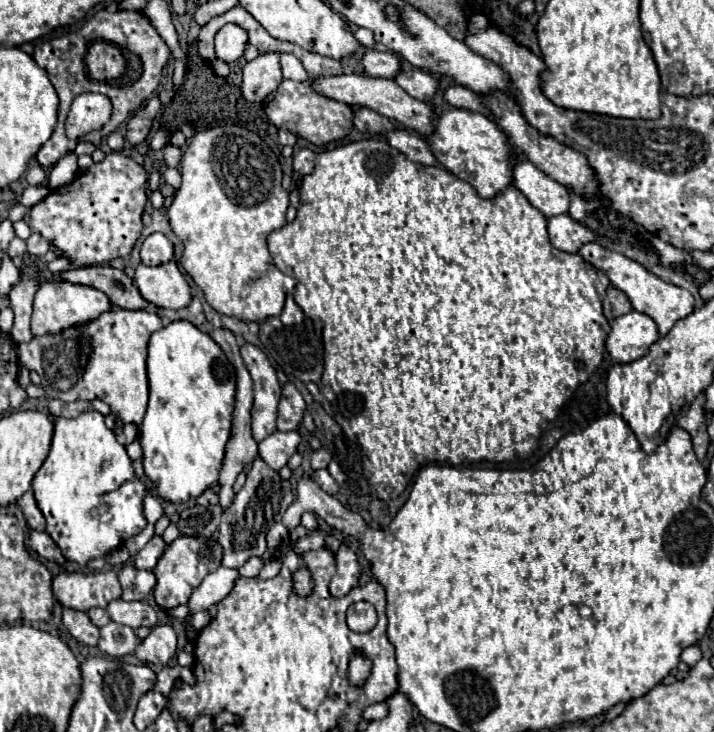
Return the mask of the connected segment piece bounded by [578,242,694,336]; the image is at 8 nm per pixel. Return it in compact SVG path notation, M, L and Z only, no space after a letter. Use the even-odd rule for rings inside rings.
M596 242L584 244L584 248L580 248L578 254L586 262L590 262L592 266L596 266L598 270L606 272L606 276L610 278L612 286L620 288L630 298L634 310L640 310L642 314L648 314L656 322L660 336L666 336L678 320L682 320L684 316L690 316L694 312L694 298L692 298L692 294L688 290L678 288L674 284L668 284L668 282L656 278L646 268L642 268L638 262L634 262L634 260L630 260L630 258L618 254L618 252L606 250L600 244L596 244Z

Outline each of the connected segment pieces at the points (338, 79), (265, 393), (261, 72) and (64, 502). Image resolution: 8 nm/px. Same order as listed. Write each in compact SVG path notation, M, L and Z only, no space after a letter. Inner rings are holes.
M338 74L338 76L318 76L312 80L312 90L324 98L344 102L348 106L366 106L376 110L378 114L396 120L402 128L412 128L422 136L432 134L432 108L426 102L410 98L394 80L388 78L372 78L366 74Z
M244 342L242 348L244 364L254 380L254 408L252 408L252 438L256 442L264 440L276 430L276 412L278 412L278 400L282 396L280 382L276 378L274 368L270 366L266 354L250 344Z
M266 52L244 66L242 94L248 102L262 102L282 82L280 52Z
M82 412L76 418L56 418L54 436L48 458L32 480L32 492L46 518L46 532L62 550L66 560L88 564L94 558L106 556L110 550L120 548L128 538L138 536L146 528L144 518L144 484L136 478L132 460L126 454L126 446L118 442L116 434L106 426L100 412Z

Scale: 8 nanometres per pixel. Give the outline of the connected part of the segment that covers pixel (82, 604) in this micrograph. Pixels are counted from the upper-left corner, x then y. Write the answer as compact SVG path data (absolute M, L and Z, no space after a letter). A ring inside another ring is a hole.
M114 570L92 574L60 572L52 580L52 592L62 606L88 612L94 606L106 608L108 602L120 598L120 582Z

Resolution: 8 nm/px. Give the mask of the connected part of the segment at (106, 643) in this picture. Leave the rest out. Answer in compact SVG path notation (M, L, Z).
M108 622L104 628L100 628L100 642L98 648L114 658L132 654L138 646L138 638L134 634L132 628L116 624L116 622Z

